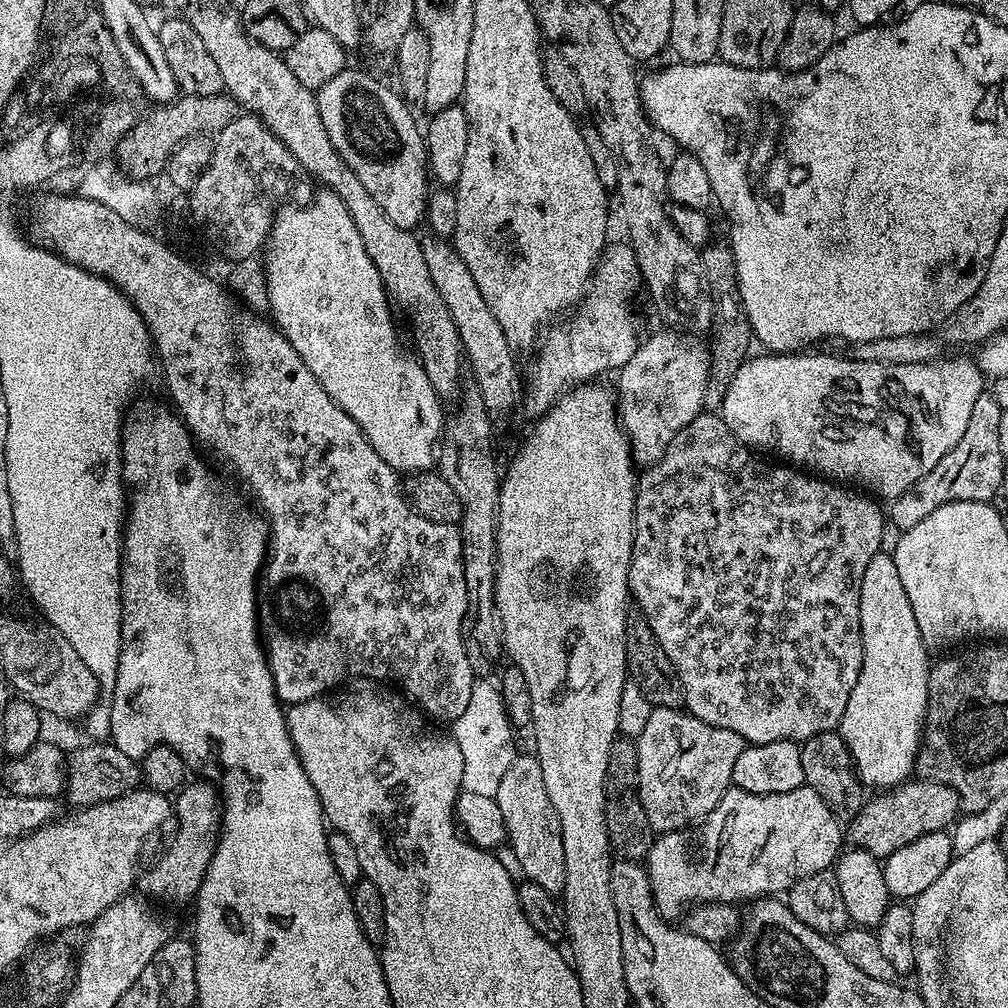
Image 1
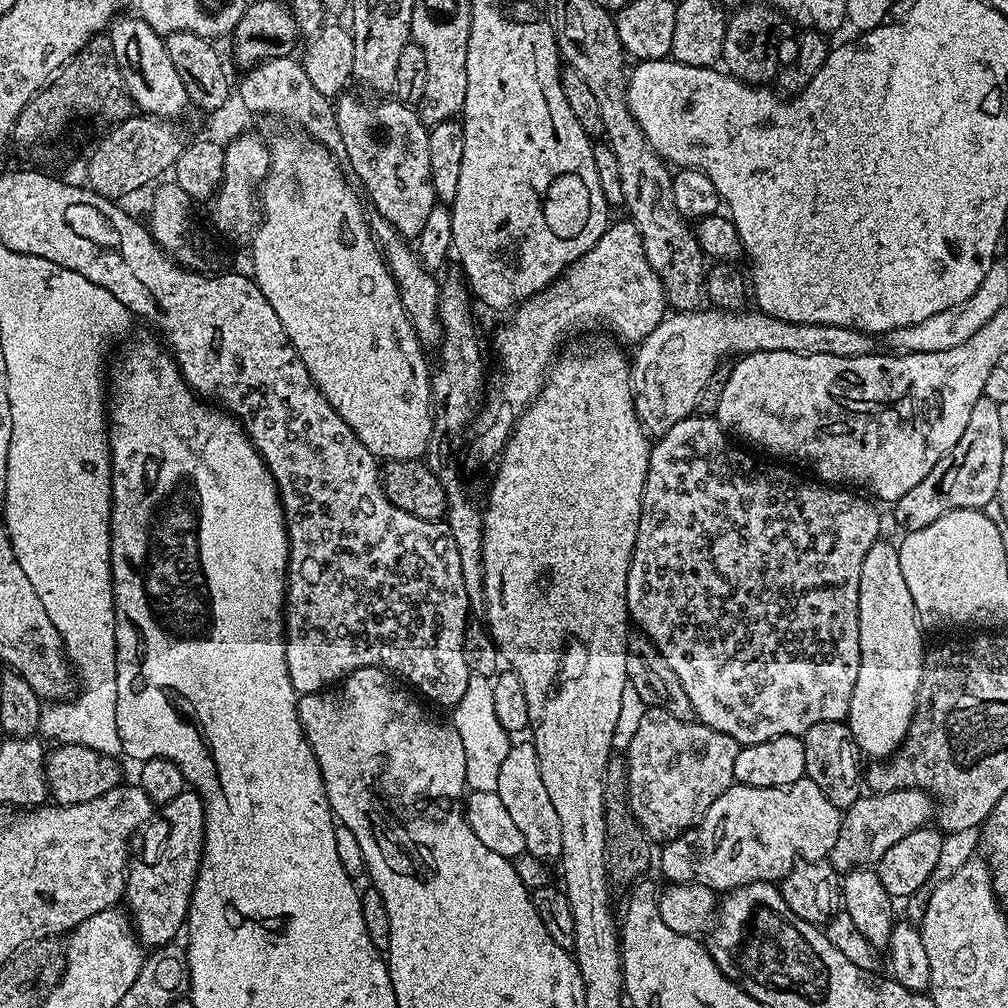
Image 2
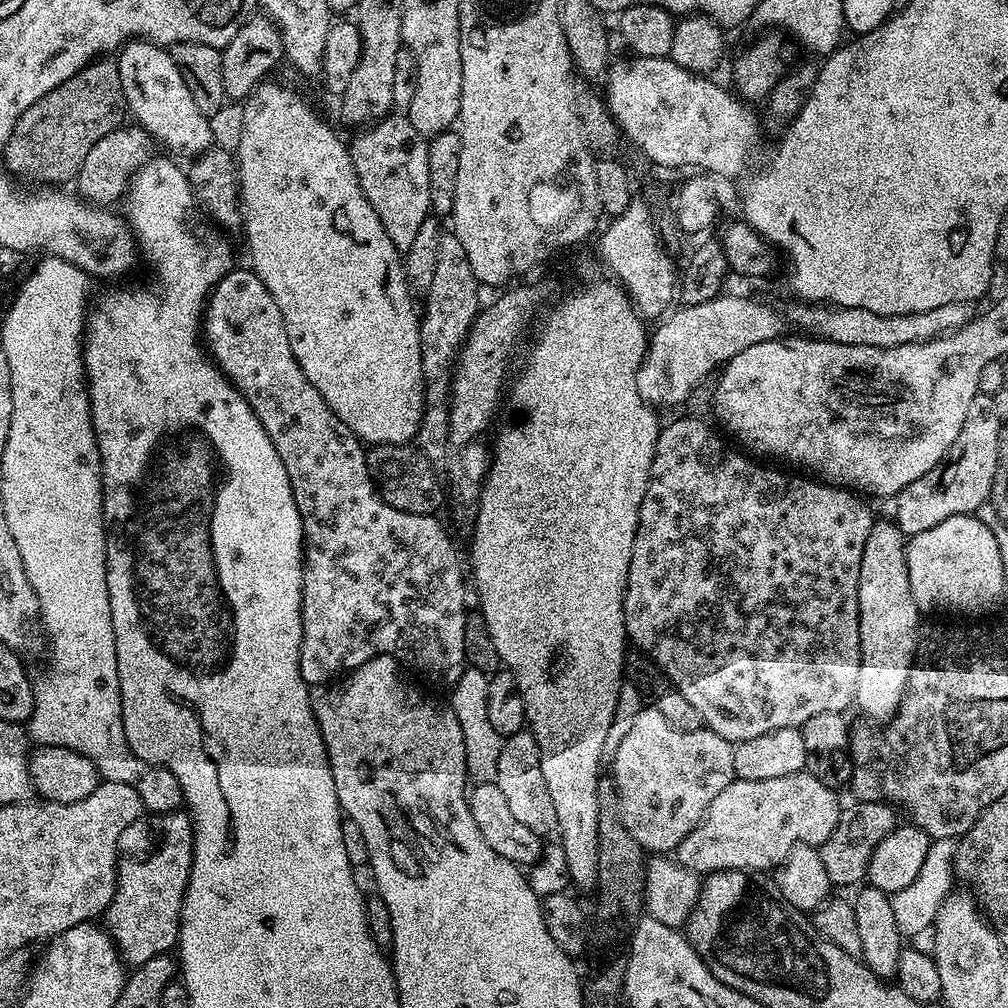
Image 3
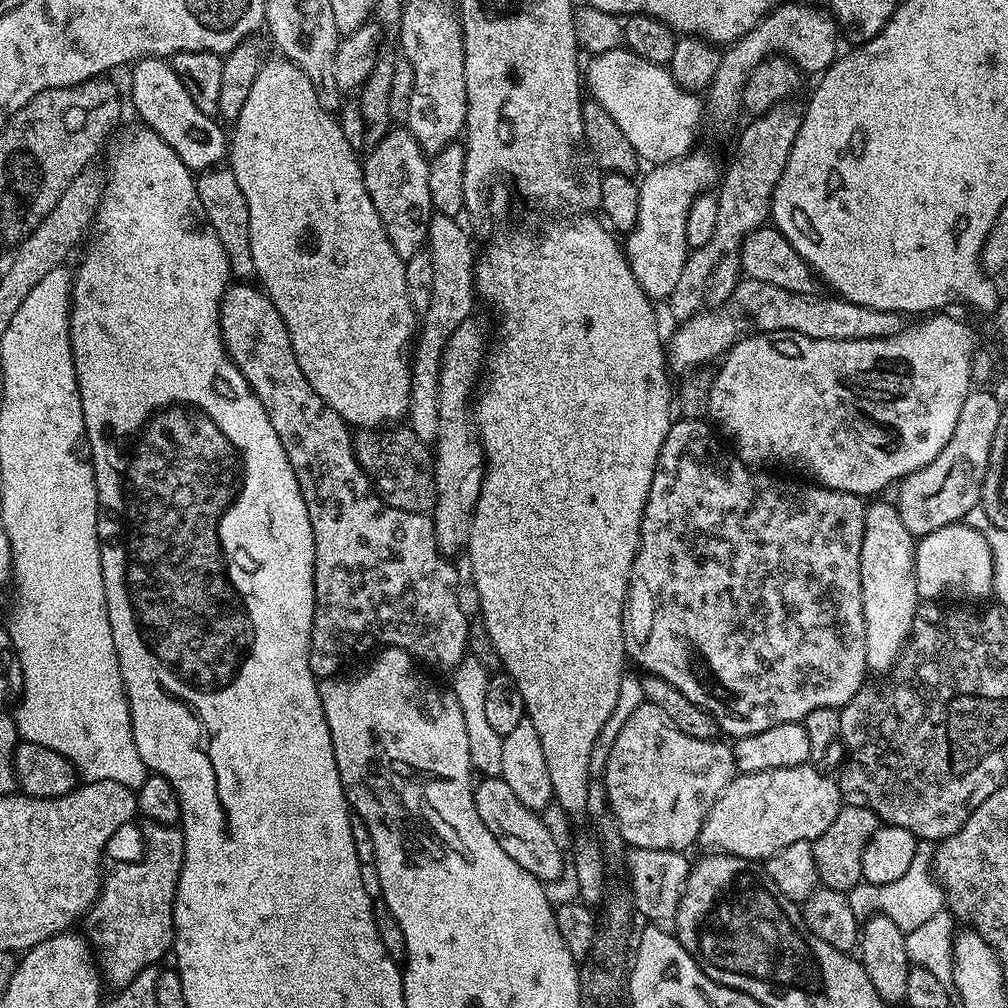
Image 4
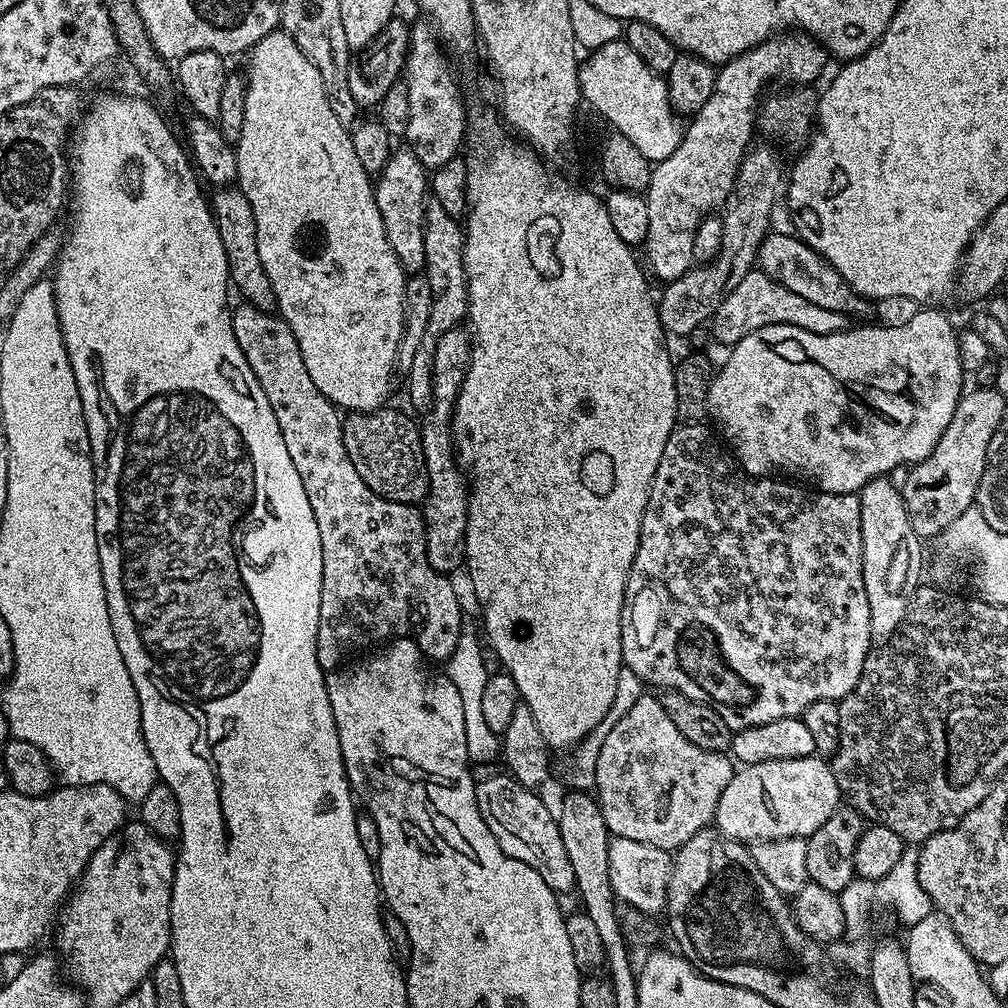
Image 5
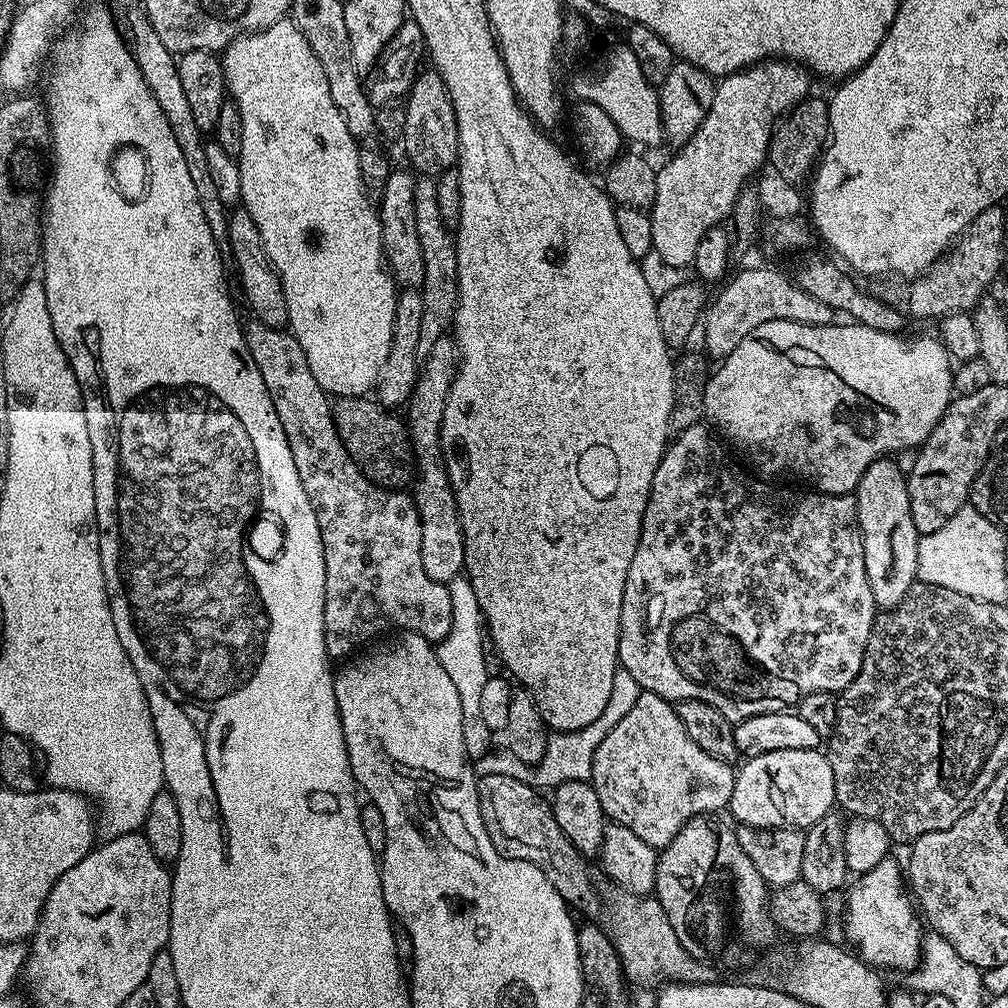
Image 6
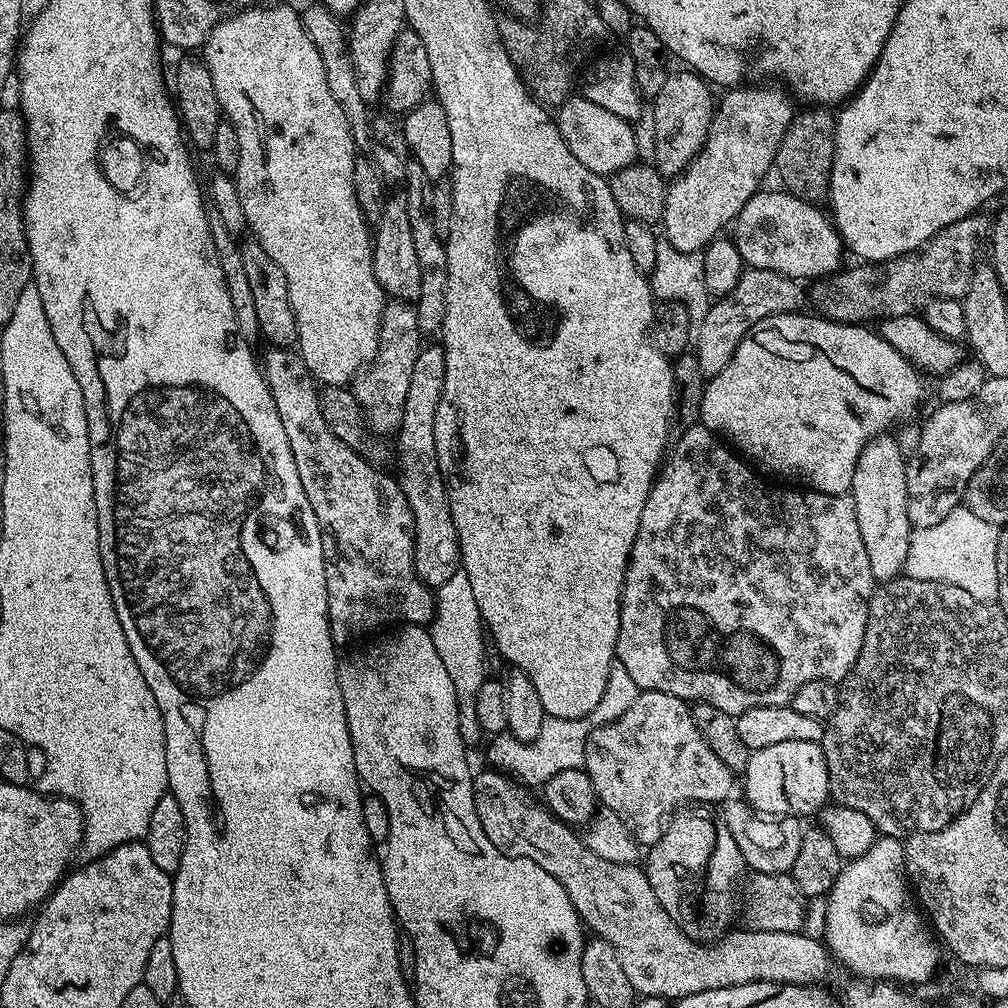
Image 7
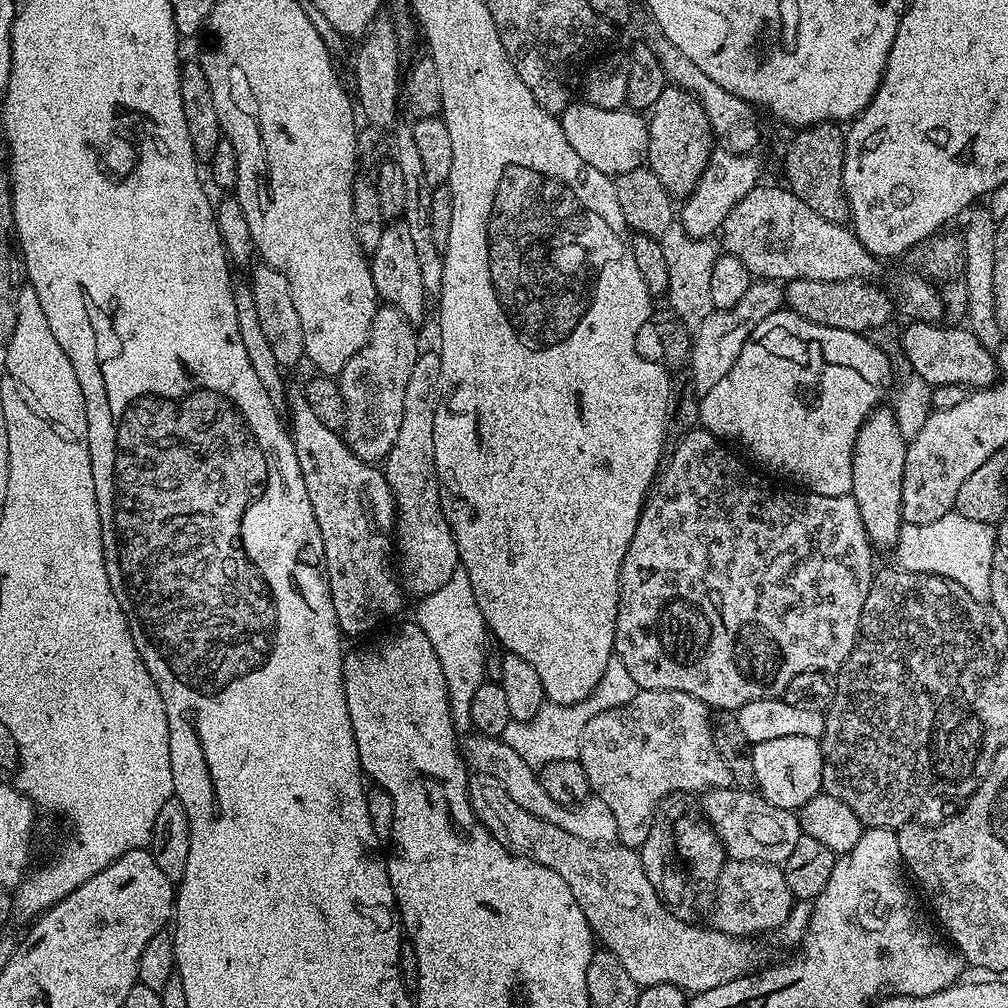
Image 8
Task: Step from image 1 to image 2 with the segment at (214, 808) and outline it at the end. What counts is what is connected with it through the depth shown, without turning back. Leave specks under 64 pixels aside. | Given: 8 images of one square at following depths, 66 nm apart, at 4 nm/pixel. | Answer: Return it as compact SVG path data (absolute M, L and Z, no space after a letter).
M196 791L178 794L178 798L162 805L162 812L168 819L168 841L160 857L153 864L133 863L124 877L123 899L126 904L128 900L127 911L136 935L148 950L173 943L179 932L181 935L204 853L204 799Z

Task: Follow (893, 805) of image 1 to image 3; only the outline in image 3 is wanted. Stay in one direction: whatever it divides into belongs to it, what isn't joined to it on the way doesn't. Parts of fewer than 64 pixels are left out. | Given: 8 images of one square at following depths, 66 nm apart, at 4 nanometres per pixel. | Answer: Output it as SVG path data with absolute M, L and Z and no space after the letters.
M856 802L853 805L853 808L845 807L841 811L834 834L830 834L830 838L826 838L826 842L819 845L822 866L826 866L826 874L830 874L830 882L834 886L859 885L867 877L870 854L874 854L874 846L878 846L878 842L882 842L882 838L886 838L886 834L890 834L898 826L898 812L891 804Z

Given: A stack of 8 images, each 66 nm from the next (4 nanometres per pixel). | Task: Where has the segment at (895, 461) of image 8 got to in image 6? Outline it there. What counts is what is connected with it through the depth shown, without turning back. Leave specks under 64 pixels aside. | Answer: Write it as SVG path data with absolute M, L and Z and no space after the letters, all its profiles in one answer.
M895 459L876 460L862 474L856 491L856 509L860 533L864 539L866 578L874 594L877 609L893 608L917 583L918 542L921 535L916 531L910 514L910 494L906 475L898 468Z

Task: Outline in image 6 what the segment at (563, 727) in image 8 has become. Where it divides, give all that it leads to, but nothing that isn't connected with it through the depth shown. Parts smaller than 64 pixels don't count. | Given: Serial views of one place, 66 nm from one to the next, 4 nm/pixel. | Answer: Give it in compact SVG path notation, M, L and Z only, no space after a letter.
M617 667L614 686L610 690L610 702L606 702L606 710L602 710L602 714L598 714L598 718L590 722L590 726L582 726L582 730L573 732L552 732L548 737L546 754L542 754L540 761L533 765L522 762L518 754L507 750L493 750L482 754L482 758L474 761L477 777L502 774L506 778L518 778L537 790L555 790L562 782L591 781L594 754L598 746L602 746L602 738L606 738L606 734L610 734L610 730L614 730L614 726L618 726L618 722L622 722L626 714L630 714L634 702L638 702L641 691L638 682L634 682L634 677L630 675L630 670Z

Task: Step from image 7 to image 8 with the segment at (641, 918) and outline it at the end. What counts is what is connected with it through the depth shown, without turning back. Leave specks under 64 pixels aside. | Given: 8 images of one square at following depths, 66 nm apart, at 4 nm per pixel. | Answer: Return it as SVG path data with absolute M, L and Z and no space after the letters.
M469 775L468 801L481 826L502 847L554 870L570 886L570 894L582 906L595 939L616 955L626 974L641 989L673 984L686 994L695 994L726 986L726 982L734 982L761 967L760 948L751 939L722 934L711 926L699 928L699 923L675 916L650 886L637 849L588 844L582 838L574 838L574 834L566 834L559 826L526 814L493 776Z

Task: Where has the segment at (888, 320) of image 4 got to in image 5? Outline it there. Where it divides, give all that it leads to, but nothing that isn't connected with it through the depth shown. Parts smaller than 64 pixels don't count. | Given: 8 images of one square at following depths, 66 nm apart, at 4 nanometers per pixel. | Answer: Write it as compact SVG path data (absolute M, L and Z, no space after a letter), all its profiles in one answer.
M753 270L746 274L746 278L742 278L742 282L738 282L738 286L734 286L734 290L730 290L727 298L716 308L710 321L710 329L712 328L712 336L718 343L731 346L746 338L746 334L762 330L762 326L775 324L798 326L802 330L810 330L810 334L834 334L849 327L850 320L838 310L814 306L814 302L794 294L794 290L786 290L786 286L774 282L774 278L766 273Z

